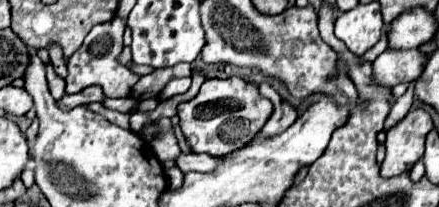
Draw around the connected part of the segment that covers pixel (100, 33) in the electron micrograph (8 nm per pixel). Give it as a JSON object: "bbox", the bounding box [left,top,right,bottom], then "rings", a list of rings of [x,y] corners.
{"bbox":[66,16,138,98],"rings":[[[118,16],[90,30],[90,34],[84,38],[82,48],[78,48],[68,60],[70,64],[68,64],[68,78],[66,78],[66,94],[76,94],[92,84],[98,84],[108,98],[126,98],[130,94],[130,88],[138,82],[138,76],[118,62],[118,56],[122,52],[124,30],[126,30],[126,20]]]}

